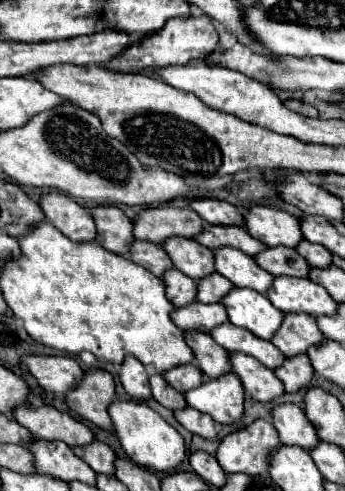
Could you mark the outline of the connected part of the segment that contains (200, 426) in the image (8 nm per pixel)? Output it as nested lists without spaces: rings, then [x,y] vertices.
[[[185,407],[185,409],[177,409],[173,411],[175,413],[175,419],[191,433],[195,435],[201,435],[205,439],[213,439],[217,435],[215,431],[215,421],[211,417],[207,417],[205,413],[199,413],[191,407]]]

